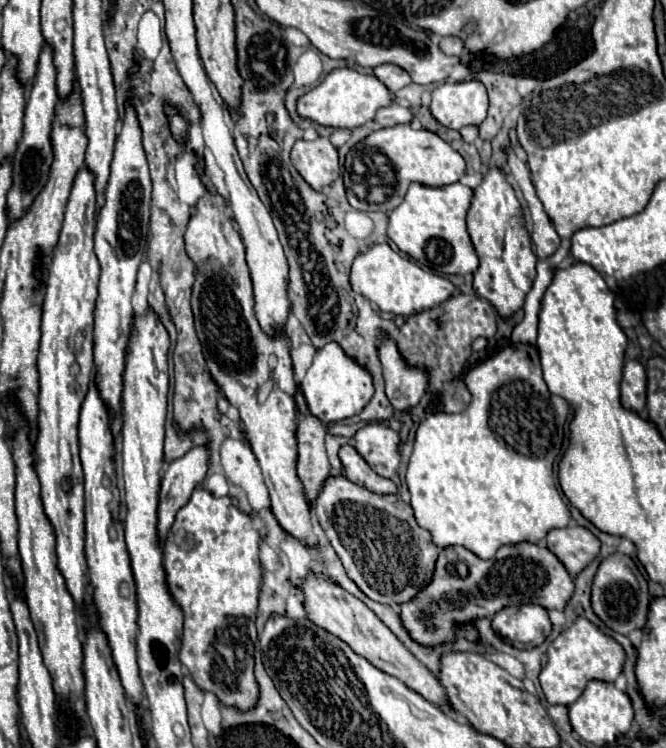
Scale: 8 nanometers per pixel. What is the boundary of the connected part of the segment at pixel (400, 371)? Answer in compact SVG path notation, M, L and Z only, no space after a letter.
M387 338L379 348L379 360L383 364L385 392L393 410L407 412L417 406L427 388L427 372L405 364L393 338Z

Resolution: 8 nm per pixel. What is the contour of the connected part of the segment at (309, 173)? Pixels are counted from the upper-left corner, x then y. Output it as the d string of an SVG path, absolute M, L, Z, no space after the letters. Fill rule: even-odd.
M317 138L313 142L297 140L291 150L291 162L303 180L317 192L339 176L337 148L327 138Z

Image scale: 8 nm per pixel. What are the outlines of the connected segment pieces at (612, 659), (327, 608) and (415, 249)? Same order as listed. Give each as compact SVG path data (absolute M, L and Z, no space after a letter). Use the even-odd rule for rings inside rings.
M577 618L569 628L565 628L549 646L547 650L549 662L539 674L539 682L543 688L543 694L549 704L573 704L585 690L585 682L589 680L603 680L603 682L615 682L615 678L623 670L625 652L623 648L603 632L599 632L597 626L589 624L585 618Z
M307 574L305 580L299 584L299 590L305 596L305 614L309 620L313 620L317 626L325 628L327 632L335 634L337 638L341 638L343 642L347 642L357 654L361 654L363 658L367 658L373 666L377 666L379 670L399 678L405 686L409 686L411 690L419 692L423 698L427 698L429 702L437 702L437 704L445 704L447 696L443 686L439 684L437 676L433 672L429 672L399 640L397 636L375 616L373 610L369 610L367 604L363 604L359 598L355 598L353 594L345 592L341 586L317 578L313 574Z
M459 182L443 186L443 188L429 188L429 186L421 186L421 184L411 184L403 202L389 216L387 236L399 246L401 252L409 254L413 260L417 260L421 266L425 266L431 272L461 274L461 276L471 274L479 266L479 258L473 250L471 238L469 238L469 232L465 226L465 218L467 218L469 206L471 206L471 198L473 198L473 190L469 186L459 184Z

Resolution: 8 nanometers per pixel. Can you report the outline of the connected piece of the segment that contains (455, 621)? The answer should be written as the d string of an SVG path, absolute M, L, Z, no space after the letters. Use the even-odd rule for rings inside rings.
M519 542L501 546L489 560L481 560L463 546L447 546L439 552L433 578L415 598L401 604L399 618L417 644L435 648L453 642L463 624L485 616L491 618L501 608L539 604L547 610L563 610L571 594L571 576L559 558L543 544Z

